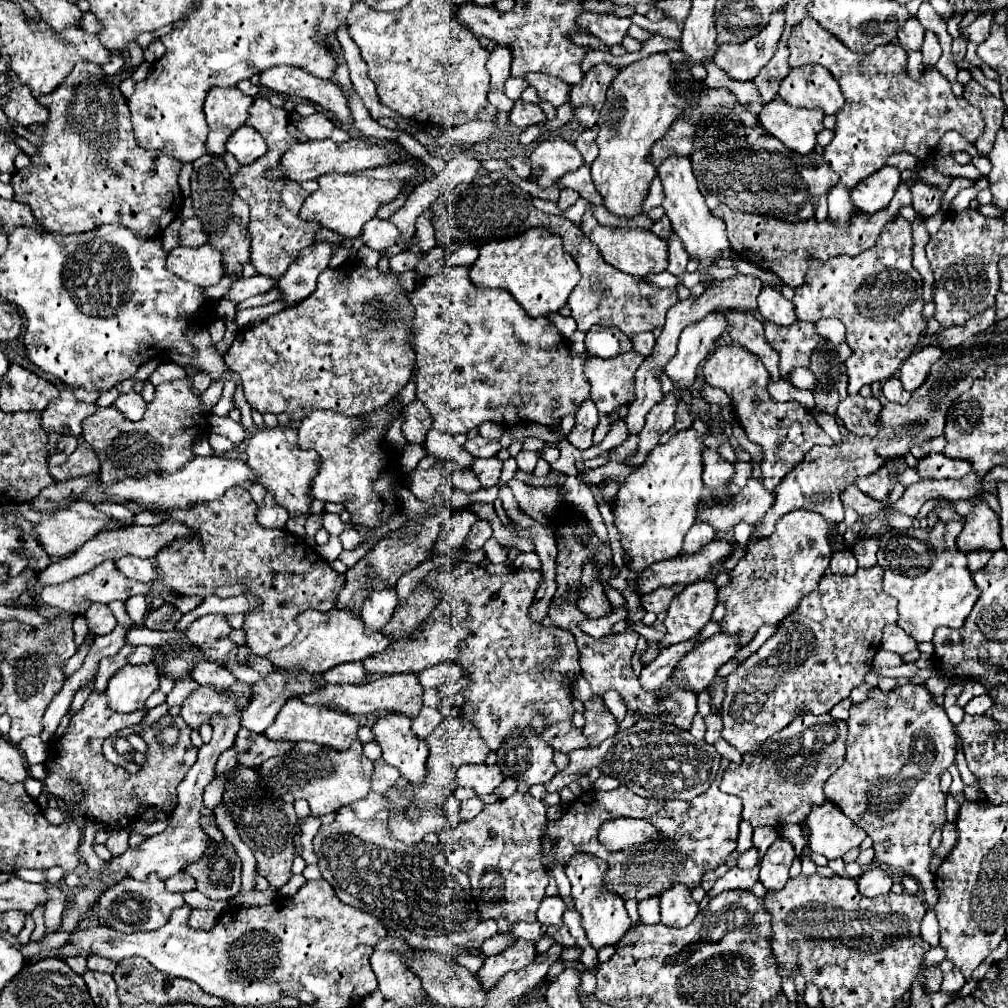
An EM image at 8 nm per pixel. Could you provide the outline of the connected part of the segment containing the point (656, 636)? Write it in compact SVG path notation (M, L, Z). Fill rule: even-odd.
M628 620L628 624L632 626L632 630L636 628L638 634L644 636L648 642L660 642L662 636L666 636L666 626L664 626L660 620L656 620L656 622L650 624L650 626L646 626L646 624L642 624L642 622L630 622L630 620Z

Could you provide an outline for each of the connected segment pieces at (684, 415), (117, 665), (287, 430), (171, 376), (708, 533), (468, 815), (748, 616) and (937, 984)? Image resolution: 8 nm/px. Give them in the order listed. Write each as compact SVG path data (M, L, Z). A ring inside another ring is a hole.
M682 402L682 404L678 404L678 410L676 410L676 424L672 426L672 430L668 430L668 432L660 438L660 442L662 442L662 444L668 442L668 438L670 438L672 434L676 434L678 430L686 430L686 428L690 428L690 426L692 426L692 414L690 414L690 410L688 410L688 404Z
M124 644L118 654L100 660L98 670L96 670L96 676L94 676L94 692L104 692L104 690L106 690L106 684L108 684L110 676L114 676L118 670L122 670L122 668L126 666L126 656L128 656L132 650L134 650L134 648L132 648L130 644Z
M276 426L276 428L262 428L246 442L246 456L248 464L256 470L262 480L262 486L274 494L276 502L290 512L290 516L308 514L308 506L312 498L308 496L310 482L318 468L318 454L312 450L302 450L296 444L298 430L294 426Z
M164 362L154 370L154 374L150 376L150 382L154 386L158 386L162 382L172 382L172 380L180 380L180 378L186 378L186 370L180 364Z
M696 522L696 524L688 530L688 534L686 534L686 538L684 538L682 554L692 554L692 552L696 552L698 548L702 548L704 544L712 542L714 538L716 538L716 532L714 532L714 528L710 528L710 524L706 524L706 522Z
M476 796L476 798L470 798L470 800L464 800L462 806L460 806L460 820L462 820L462 822L472 820L482 808L484 808L484 804L480 802L478 796Z
M800 508L798 512L788 512L786 516L782 516L776 524L776 530L770 536L750 542L746 556L732 570L730 586L718 590L720 602L726 604L722 630L728 634L738 632L742 636L742 646L746 646L762 624L780 624L790 612L794 612L798 608L798 602L818 586L818 580L828 570L828 564L832 558L832 546L830 546L830 536L828 536L830 526L832 526L830 520L826 520L824 516L818 516L816 512L806 512Z
M938 966L936 968L928 968L926 970L926 978L926 992L934 993L940 991L943 974Z

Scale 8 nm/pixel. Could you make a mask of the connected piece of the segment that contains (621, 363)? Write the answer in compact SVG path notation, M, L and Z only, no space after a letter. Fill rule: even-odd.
M632 352L618 354L602 360L588 356L584 364L586 380L590 382L590 398L598 406L598 412L614 412L618 406L634 400L634 372L642 364L644 356Z

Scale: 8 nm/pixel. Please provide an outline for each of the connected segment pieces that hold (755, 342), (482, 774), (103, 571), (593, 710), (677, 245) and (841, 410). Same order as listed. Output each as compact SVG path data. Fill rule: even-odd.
M730 310L728 320L732 324L730 338L736 344L748 348L748 351L757 355L766 370L770 372L770 378L774 382L780 382L782 378L780 378L778 367L779 356L777 352L772 352L770 344L765 339L762 320L758 320L754 314L748 314L742 310Z
M464 764L458 770L458 784L476 790L476 794L492 794L502 780L502 772L496 768L496 764Z
M102 562L100 566L96 566L94 570L90 570L88 574L82 574L74 580L68 580L64 584L58 584L58 586L44 586L42 592L40 592L40 600L46 604L46 606L52 606L52 608L58 608L58 610L64 610L68 614L84 614L90 604L94 602L100 602L100 604L110 604L114 600L128 600L132 594L146 594L150 590L148 584L142 584L138 580L130 580L126 578L124 574L120 574L114 566L114 562Z
M592 696L588 702L584 702L584 706L586 706L584 736L590 740L590 746L598 746L604 738L610 738L618 732L618 724L614 716L606 710L604 700L600 696Z
M670 230L670 238L668 238L668 270L678 276L686 270L686 264L688 264L688 256L682 248L682 240L678 240L678 236L672 234Z
M860 394L848 396L846 400L842 400L842 404L838 404L836 416L842 418L844 426L848 430L852 430L858 436L876 434L876 426L874 422L878 420L878 412L880 412L882 404L876 398L862 398Z

